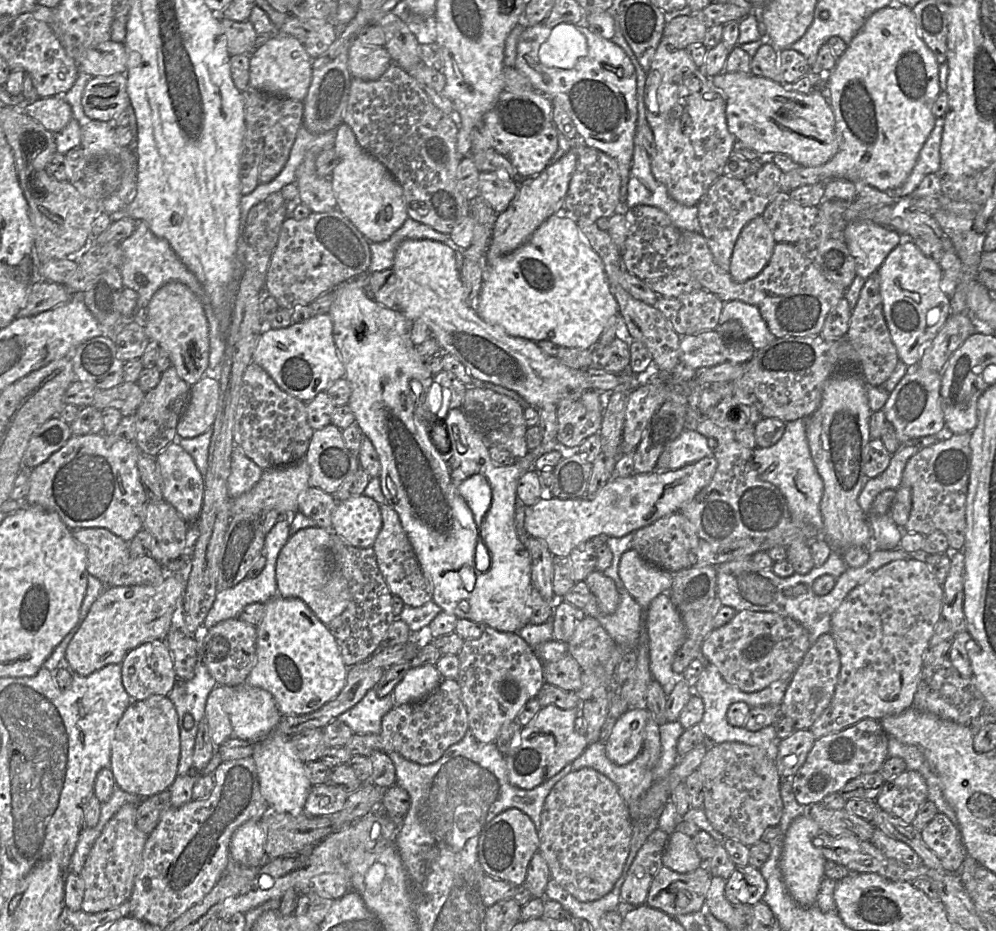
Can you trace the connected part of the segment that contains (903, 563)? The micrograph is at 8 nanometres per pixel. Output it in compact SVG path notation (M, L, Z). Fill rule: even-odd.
M923 557L894 560L852 589L831 616L830 633L840 655L840 672L833 698L812 724L815 739L839 732L862 719L881 719L912 707L923 668L923 654L941 618L943 587Z

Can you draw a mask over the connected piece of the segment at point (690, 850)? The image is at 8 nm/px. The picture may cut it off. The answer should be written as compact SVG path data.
M675 830L669 835L662 855L662 865L678 873L690 873L704 865L692 837Z

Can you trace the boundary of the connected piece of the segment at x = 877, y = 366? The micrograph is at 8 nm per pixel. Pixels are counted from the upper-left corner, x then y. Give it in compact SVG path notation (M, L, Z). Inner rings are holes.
M877 271L866 279L865 284L861 289L857 304L852 310L849 329L845 336L858 354L860 374L866 384L869 387L882 386L892 375L900 360L891 340L883 314L880 277Z

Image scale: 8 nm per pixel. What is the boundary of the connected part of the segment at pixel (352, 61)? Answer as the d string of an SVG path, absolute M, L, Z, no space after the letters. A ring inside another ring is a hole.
M357 39L349 49L348 68L354 78L364 81L377 80L392 63L385 47L365 46Z

